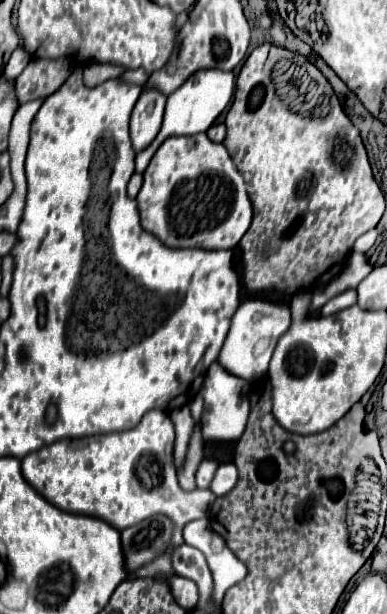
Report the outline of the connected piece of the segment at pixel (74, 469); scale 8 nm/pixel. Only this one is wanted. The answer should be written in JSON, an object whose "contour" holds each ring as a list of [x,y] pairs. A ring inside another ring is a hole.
{"contour":[[[163,409],[145,413],[137,427],[119,433],[93,435],[83,439],[61,439],[21,459],[21,473],[25,481],[43,495],[49,503],[67,513],[93,515],[123,531],[151,515],[165,515],[175,525],[175,546],[168,546],[159,559],[143,569],[137,569],[139,577],[175,575],[171,565],[173,550],[183,545],[183,527],[189,521],[201,519],[209,513],[215,495],[205,491],[183,491],[177,483],[173,469],[173,451],[167,457],[167,443],[175,441],[175,429],[169,415]]]}

